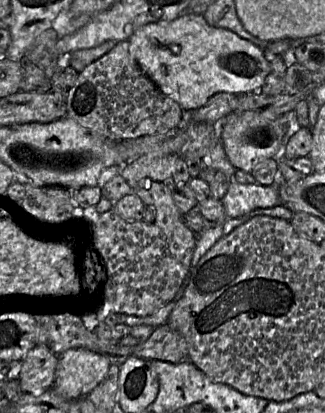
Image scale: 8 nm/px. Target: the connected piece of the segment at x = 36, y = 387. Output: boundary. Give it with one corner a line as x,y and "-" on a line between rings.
35,345
21,361
19,382
24,393
39,396
52,389
58,355
47,346

